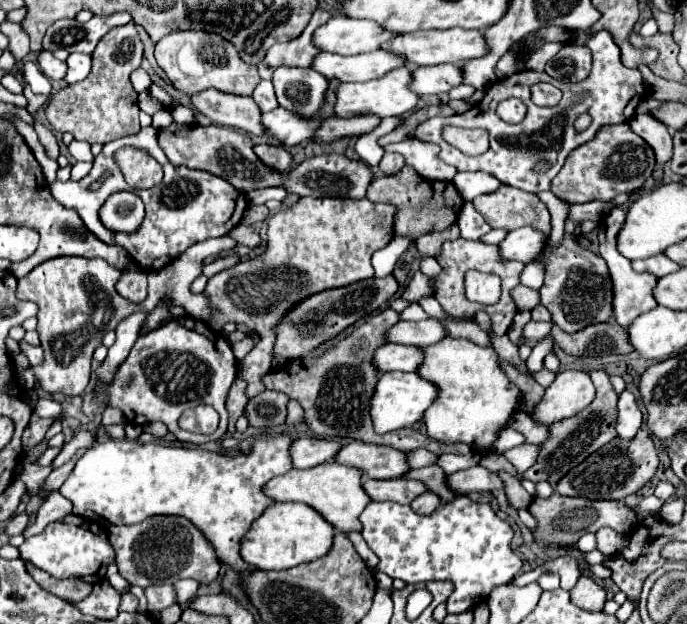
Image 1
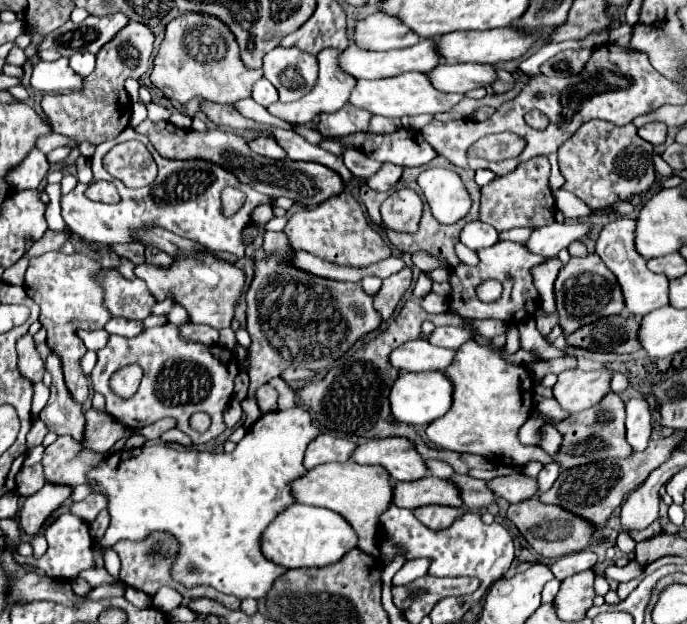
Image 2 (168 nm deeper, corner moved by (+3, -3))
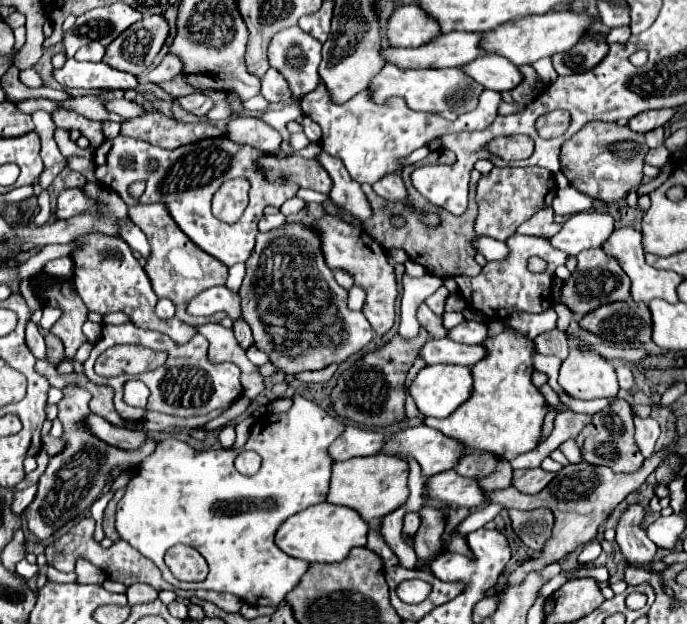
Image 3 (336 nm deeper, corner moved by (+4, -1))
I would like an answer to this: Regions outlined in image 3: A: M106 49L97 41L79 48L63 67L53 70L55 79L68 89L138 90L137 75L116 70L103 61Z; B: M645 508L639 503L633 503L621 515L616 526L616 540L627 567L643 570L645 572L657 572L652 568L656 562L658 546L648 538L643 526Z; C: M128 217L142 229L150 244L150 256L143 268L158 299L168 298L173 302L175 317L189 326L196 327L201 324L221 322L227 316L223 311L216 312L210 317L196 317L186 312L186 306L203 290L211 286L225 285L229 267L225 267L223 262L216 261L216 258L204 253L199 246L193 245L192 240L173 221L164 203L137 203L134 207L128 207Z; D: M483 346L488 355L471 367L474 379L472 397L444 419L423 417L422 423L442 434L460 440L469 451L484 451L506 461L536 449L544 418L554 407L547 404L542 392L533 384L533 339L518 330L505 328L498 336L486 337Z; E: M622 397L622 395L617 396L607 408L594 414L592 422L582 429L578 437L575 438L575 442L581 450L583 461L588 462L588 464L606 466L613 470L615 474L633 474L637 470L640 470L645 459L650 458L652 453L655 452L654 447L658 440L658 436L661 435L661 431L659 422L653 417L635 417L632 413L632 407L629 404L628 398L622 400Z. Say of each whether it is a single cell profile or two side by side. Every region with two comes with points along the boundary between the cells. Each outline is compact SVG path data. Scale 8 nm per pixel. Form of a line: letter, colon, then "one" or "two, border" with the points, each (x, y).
A: two, border (73, 57), (79, 60), (102, 61)
B: one
C: one
D: one
E: two, border (634, 416), (632, 418), (634, 440), (645, 458)

